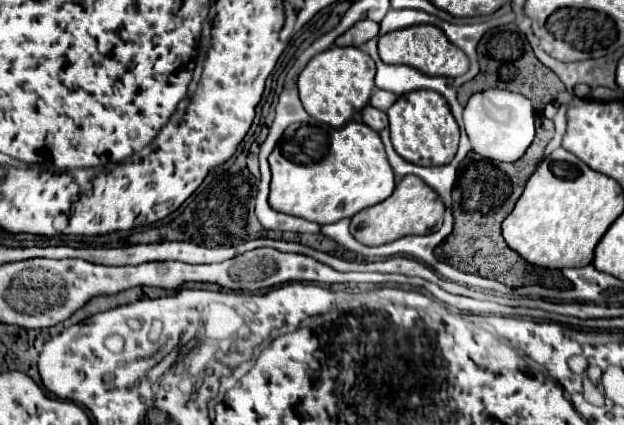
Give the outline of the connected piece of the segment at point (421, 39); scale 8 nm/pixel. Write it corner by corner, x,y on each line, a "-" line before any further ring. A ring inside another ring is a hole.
414,25
386,33
378,39
380,59
392,65
410,65
424,75
442,75
442,77
460,77
468,71
468,57
462,49
452,45
446,35
434,25

